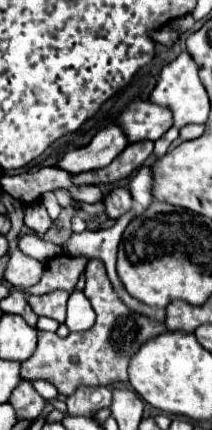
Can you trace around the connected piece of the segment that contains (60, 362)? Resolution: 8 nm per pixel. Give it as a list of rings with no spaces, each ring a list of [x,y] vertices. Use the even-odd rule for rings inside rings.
[[[90,260],[86,266],[86,288],[84,296],[90,300],[94,312],[96,312],[96,324],[86,332],[70,332],[66,338],[60,338],[54,332],[38,330],[38,346],[36,352],[28,358],[28,362],[22,362],[20,366],[20,378],[34,382],[34,380],[46,380],[54,384],[58,394],[72,394],[76,386],[112,386],[126,382],[126,368],[136,354],[136,350],[148,340],[154,338],[154,334],[164,332],[164,322],[152,320],[140,312],[130,310],[114,292],[104,262],[102,260]]]

